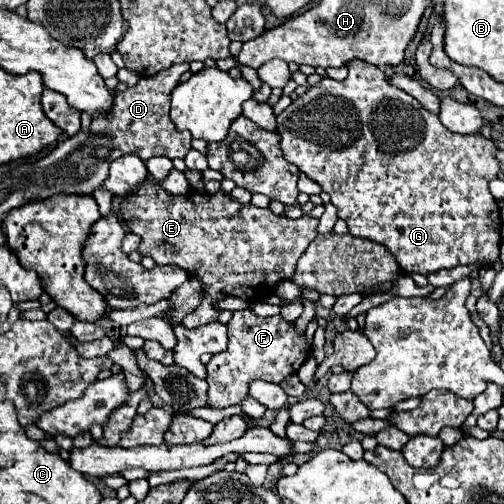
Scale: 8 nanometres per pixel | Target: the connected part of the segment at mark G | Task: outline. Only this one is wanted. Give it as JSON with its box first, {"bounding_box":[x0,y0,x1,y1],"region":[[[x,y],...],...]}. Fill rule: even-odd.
{"bounding_box":[277,61,501,275],"region":[[[349,61],[349,75],[343,81],[335,81],[325,77],[321,83],[311,87],[305,95],[297,97],[281,115],[277,115],[277,133],[281,137],[281,151],[283,157],[299,167],[301,173],[305,173],[309,179],[321,185],[325,193],[331,195],[331,203],[337,207],[339,219],[343,219],[349,225],[349,233],[355,237],[363,239],[373,239],[375,243],[387,247],[387,251],[395,257],[399,269],[407,275],[411,273],[421,273],[429,275],[439,269],[453,269],[457,265],[471,265],[477,261],[487,261],[495,263],[499,259],[499,243],[501,243],[501,215],[499,215],[499,205],[495,197],[489,193],[489,181],[497,177],[499,173],[499,163],[495,159],[497,147],[493,145],[491,139],[485,139],[481,133],[471,133],[471,135],[457,135],[451,133],[447,127],[441,125],[435,113],[429,113],[425,107],[421,107],[411,95],[405,91],[393,87],[383,69],[369,65],[365,61]]]}

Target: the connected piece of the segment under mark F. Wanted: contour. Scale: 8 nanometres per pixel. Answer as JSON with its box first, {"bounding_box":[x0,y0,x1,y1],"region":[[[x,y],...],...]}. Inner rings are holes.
{"bounding_box":[207,309,311,409],"region":[[[251,309],[235,311],[227,327],[227,349],[221,355],[211,357],[211,361],[207,363],[209,403],[215,409],[239,405],[249,395],[249,383],[255,379],[281,383],[285,377],[293,375],[311,353],[307,347],[305,333],[299,333],[295,323],[285,321],[281,315],[257,317]]]}

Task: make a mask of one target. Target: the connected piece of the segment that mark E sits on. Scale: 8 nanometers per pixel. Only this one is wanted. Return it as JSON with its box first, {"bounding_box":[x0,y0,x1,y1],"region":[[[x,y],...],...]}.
{"bounding_box":[121,181,319,329],"region":[[[143,181],[131,195],[127,195],[121,205],[121,217],[127,223],[129,231],[141,237],[139,253],[151,255],[157,265],[175,265],[195,277],[203,287],[203,301],[183,319],[187,329],[195,329],[219,319],[219,309],[213,307],[215,301],[225,297],[239,297],[247,301],[257,301],[265,295],[271,295],[281,281],[287,281],[295,273],[297,259],[303,255],[307,245],[317,237],[319,221],[311,215],[303,215],[301,219],[289,219],[285,215],[275,215],[269,209],[259,209],[253,203],[241,205],[239,201],[231,199],[227,193],[217,191],[215,195],[207,193],[205,189],[189,187],[185,197],[175,197],[167,193],[161,183]]]}

